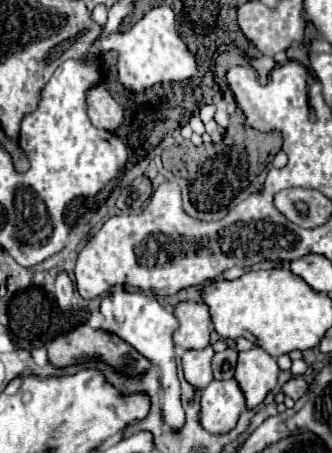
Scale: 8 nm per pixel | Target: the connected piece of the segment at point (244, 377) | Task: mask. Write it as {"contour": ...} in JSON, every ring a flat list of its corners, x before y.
{"contour":[[255,345,253,349,239,353,235,379,239,381,245,393,249,409,263,403,265,395,277,385,277,375,279,375,277,361,261,347]]}

